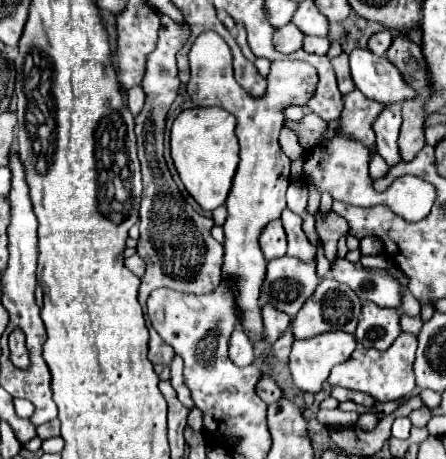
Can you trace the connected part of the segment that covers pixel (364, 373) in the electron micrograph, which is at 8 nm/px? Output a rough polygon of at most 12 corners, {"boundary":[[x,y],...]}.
{"boundary":[[417,338],[357,348],[327,382],[377,402],[409,398]]}

